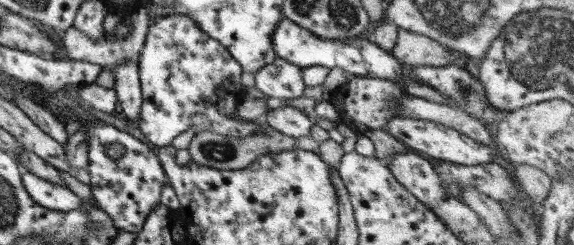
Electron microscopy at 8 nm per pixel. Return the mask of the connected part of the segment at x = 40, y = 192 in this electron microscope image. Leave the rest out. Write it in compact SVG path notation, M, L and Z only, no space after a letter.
M30 171L22 173L22 184L31 199L41 207L57 212L78 211L78 209L83 211L82 203L85 200L67 187L50 183Z

